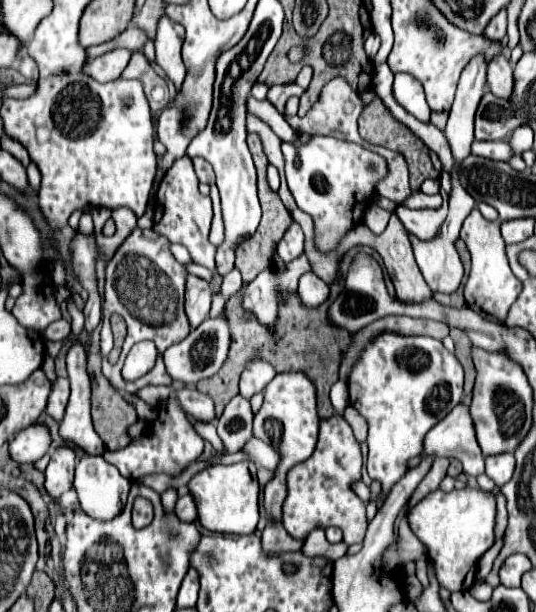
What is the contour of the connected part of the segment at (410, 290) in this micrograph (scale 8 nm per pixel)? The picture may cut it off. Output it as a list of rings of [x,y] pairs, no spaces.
[[[390,222],[388,228],[386,228],[386,232],[382,232],[380,236],[372,234],[366,224],[360,224],[360,226],[356,226],[354,232],[350,230],[350,234],[346,234],[346,238],[340,242],[338,248],[346,250],[346,248],[358,246],[358,244],[368,244],[368,246],[372,246],[380,254],[380,258],[384,260],[384,266],[386,266],[386,270],[388,270],[388,274],[390,274],[390,278],[394,282],[396,296],[400,300],[404,300],[404,302],[420,302],[420,300],[432,298],[432,290],[424,282],[424,278],[422,278],[422,274],[420,274],[420,270],[416,266],[416,260],[414,260],[414,254],[412,254],[412,246],[410,246],[410,240],[408,240],[402,224]]]

